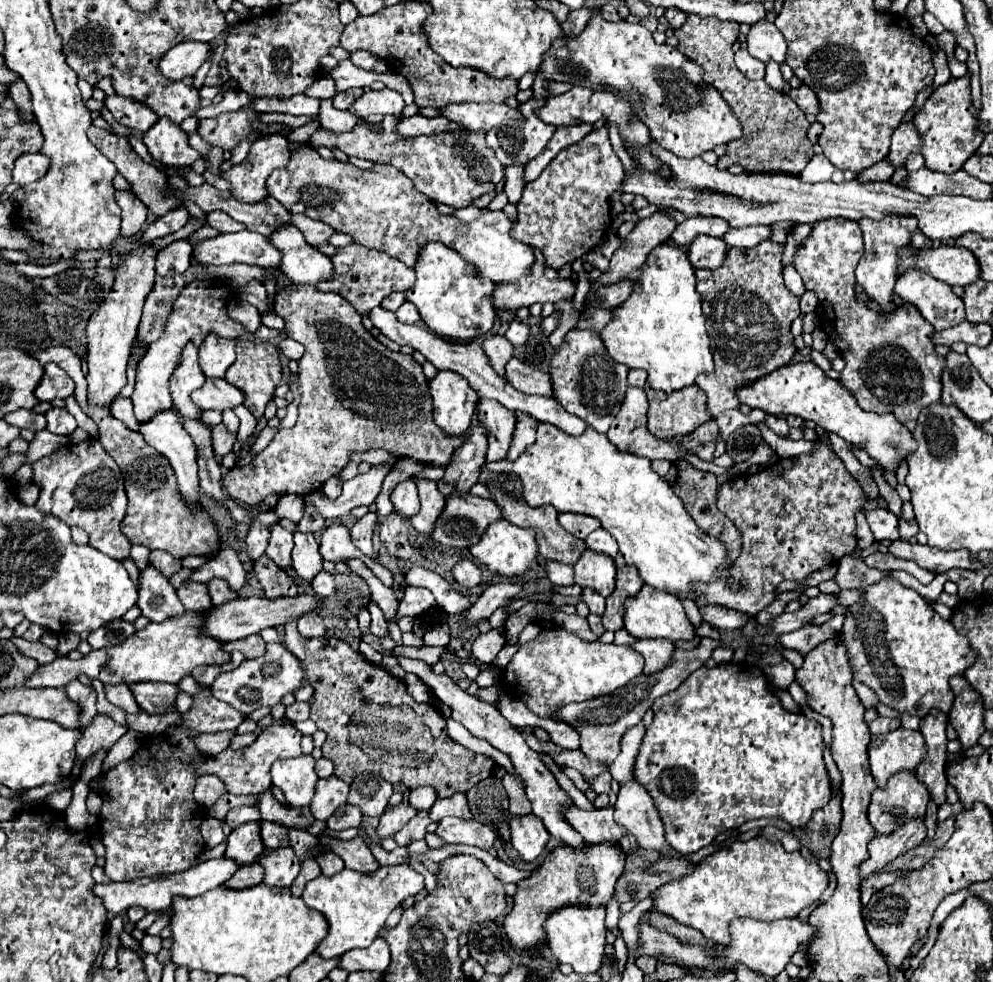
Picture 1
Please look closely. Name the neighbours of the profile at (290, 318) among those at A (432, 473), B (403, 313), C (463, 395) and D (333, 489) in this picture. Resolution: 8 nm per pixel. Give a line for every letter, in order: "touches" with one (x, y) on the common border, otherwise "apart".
A: touches (434, 465)
B: apart
C: touches (433, 417)
D: touches (327, 479)

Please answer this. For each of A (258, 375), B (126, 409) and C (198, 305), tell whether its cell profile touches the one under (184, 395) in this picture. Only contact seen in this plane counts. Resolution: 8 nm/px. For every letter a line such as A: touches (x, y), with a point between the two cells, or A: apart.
A: apart
B: apart
C: touches (176, 368)

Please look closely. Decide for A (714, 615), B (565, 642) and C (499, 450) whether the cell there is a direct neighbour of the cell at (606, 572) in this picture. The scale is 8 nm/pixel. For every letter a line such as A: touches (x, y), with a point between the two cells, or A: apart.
A: apart
B: apart
C: apart

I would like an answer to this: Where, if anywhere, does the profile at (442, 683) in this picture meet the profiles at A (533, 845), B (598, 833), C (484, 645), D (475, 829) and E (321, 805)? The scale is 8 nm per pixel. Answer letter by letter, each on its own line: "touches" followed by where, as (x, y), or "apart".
A: touches (541, 822)
B: touches (571, 824)
C: apart
D: apart
E: apart

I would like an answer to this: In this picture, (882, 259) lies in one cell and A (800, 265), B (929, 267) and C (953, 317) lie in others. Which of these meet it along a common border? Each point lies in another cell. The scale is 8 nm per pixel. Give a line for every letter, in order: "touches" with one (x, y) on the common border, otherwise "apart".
A: touches (862, 250)
B: touches (898, 259)
C: touches (894, 285)

